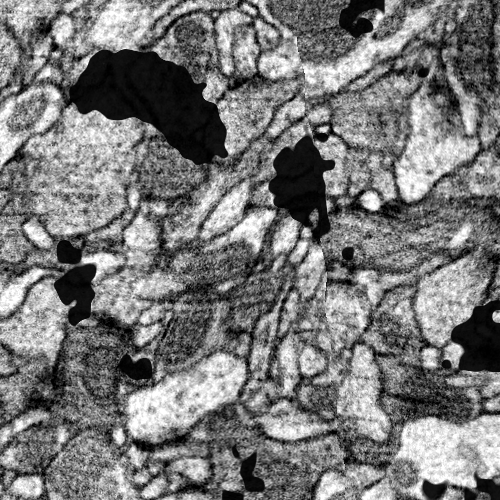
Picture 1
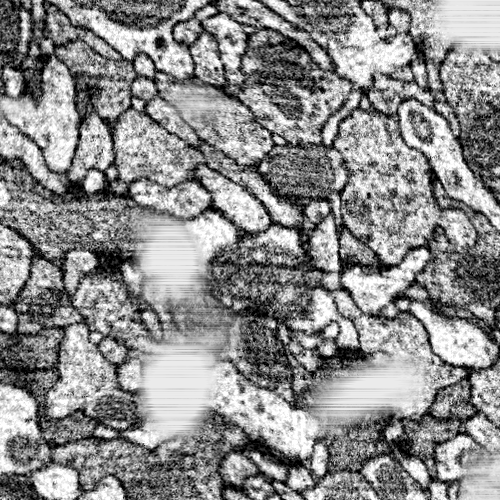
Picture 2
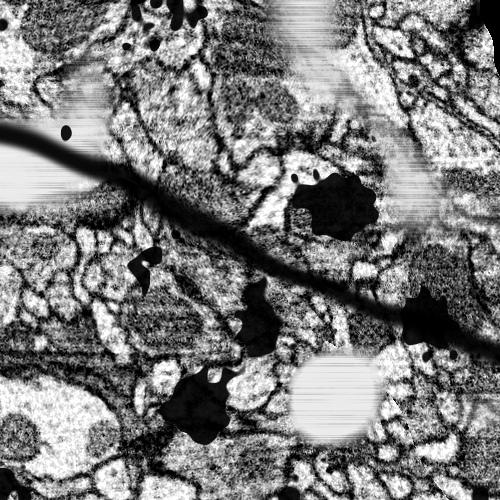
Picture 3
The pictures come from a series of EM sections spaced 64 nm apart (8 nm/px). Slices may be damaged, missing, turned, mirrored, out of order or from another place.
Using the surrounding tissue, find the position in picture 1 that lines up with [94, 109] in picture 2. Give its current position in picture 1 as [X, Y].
[375, 137]

